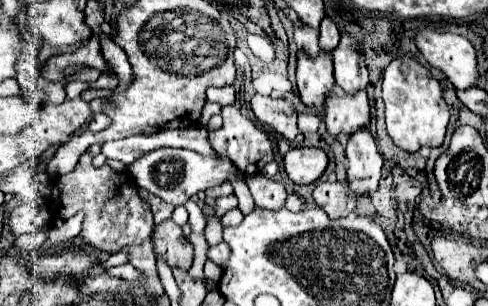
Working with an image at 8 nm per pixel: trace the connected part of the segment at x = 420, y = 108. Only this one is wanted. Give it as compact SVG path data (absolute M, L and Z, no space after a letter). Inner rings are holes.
M410 56L396 58L384 70L382 90L386 104L386 130L398 148L414 154L422 146L428 148L442 146L450 112L446 102L442 100L442 88L438 80L430 76L428 68L424 68L420 62L416 62Z

